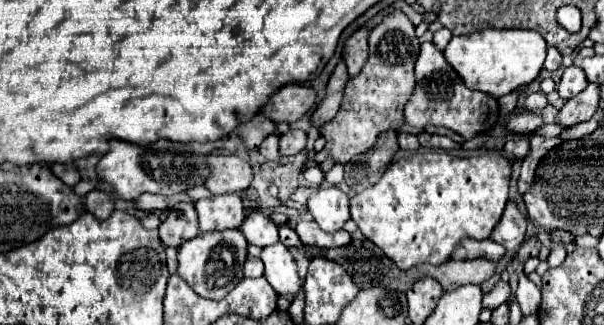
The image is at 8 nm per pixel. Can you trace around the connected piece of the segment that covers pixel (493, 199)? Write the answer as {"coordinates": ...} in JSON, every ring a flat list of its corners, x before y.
{"coordinates":[[417,153,393,161,379,183,351,197,351,219,359,231,373,241,383,253,399,265,411,269,421,263,445,263,463,237,487,239,499,223,507,195,509,195,511,163,499,153,485,153,477,157,453,157,449,153]]}

